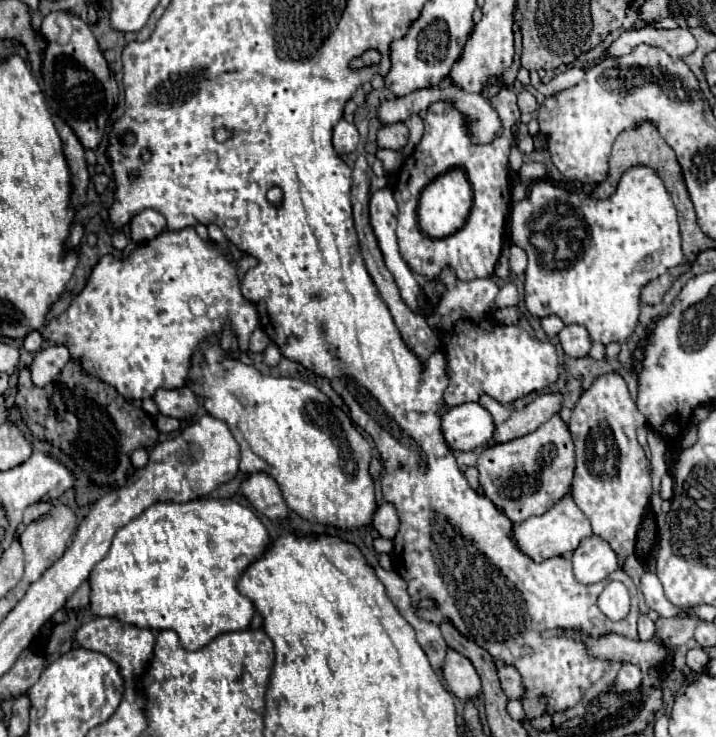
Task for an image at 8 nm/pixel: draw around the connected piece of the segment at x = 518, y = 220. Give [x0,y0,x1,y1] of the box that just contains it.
[507,167,683,343]

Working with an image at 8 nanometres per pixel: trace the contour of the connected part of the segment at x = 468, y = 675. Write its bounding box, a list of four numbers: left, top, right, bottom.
[443,649,481,701]

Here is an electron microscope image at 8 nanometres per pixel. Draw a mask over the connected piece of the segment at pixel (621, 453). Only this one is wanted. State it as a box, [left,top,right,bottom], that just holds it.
[569,373,651,557]

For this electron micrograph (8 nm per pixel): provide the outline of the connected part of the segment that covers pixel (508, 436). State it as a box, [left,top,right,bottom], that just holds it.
[479,393,563,441]

